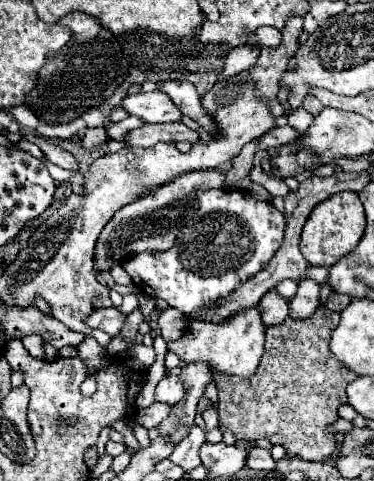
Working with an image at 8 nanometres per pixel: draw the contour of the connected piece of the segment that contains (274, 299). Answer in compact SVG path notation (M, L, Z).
M271 289L263 295L259 301L259 307L263 311L263 323L265 325L277 325L283 323L285 317L289 315L289 299L281 297L277 289Z

